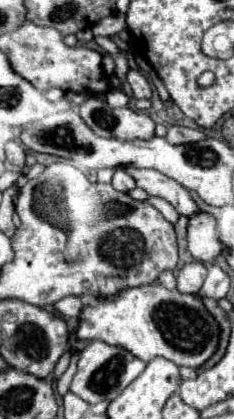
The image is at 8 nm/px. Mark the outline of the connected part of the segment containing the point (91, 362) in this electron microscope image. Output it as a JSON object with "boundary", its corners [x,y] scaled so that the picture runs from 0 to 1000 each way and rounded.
{"boundary":[[[380,814],[380,823],[346,838],[338,866],[329,866],[329,890],[303,914],[303,933],[346,947],[372,962],[423,962],[440,952],[474,957],[491,952],[594,890],[620,881],[620,862],[585,857],[526,828],[483,828],[449,814]]]}

